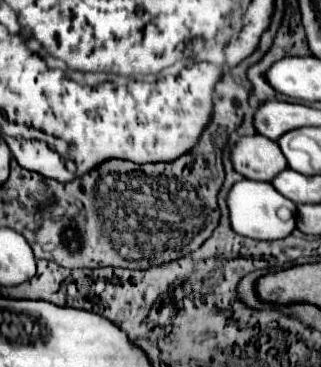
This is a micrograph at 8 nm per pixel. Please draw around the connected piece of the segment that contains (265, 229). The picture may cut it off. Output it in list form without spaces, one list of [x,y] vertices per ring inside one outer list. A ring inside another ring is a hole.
[[[242,180],[234,184],[228,194],[228,208],[232,230],[254,240],[282,240],[296,228],[296,204],[274,190],[270,182]]]

